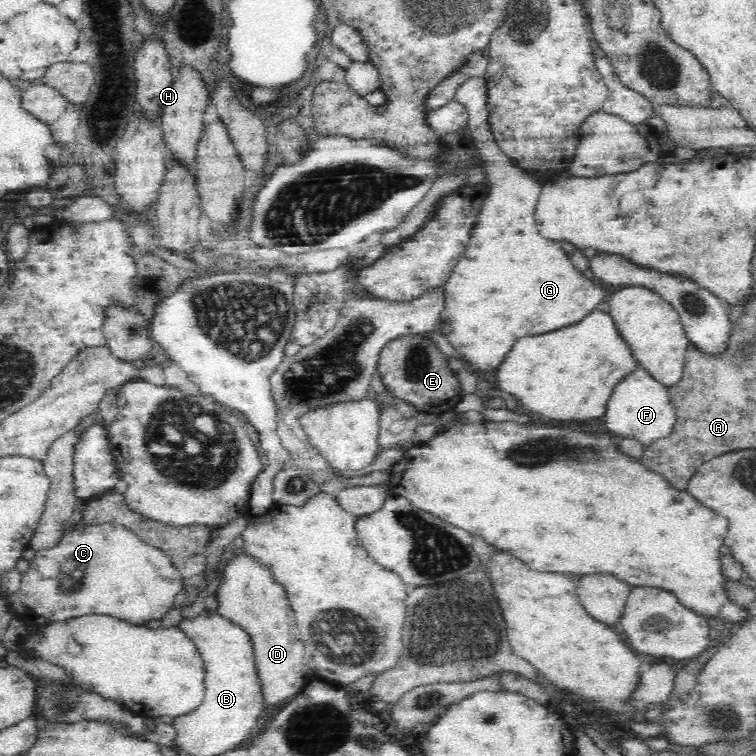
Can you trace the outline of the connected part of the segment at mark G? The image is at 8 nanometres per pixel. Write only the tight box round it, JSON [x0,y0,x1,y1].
[438,76,606,371]

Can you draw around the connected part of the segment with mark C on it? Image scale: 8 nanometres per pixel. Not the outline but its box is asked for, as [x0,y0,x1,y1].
[2,523,183,624]

